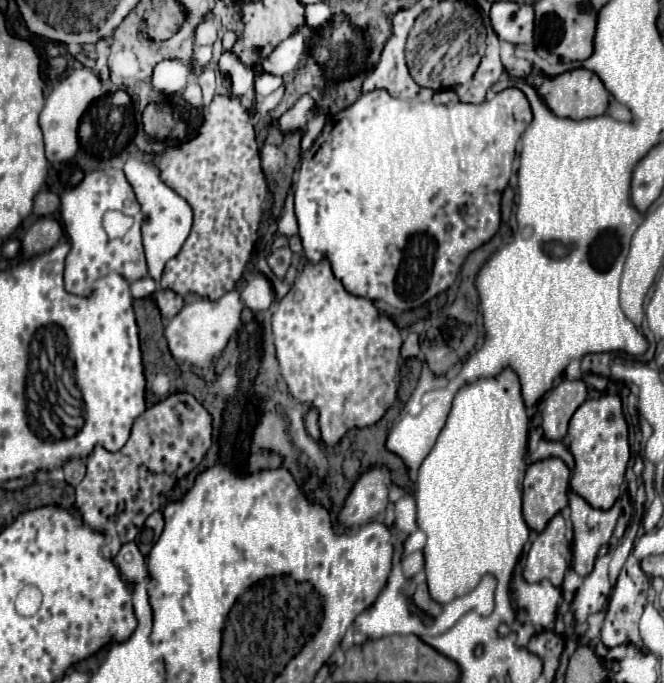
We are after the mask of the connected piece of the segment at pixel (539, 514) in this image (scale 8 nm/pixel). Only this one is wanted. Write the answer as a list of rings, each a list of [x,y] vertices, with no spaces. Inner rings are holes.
[[[550,457],[536,461],[528,467],[524,479],[524,519],[532,531],[542,533],[546,523],[568,505],[568,481],[570,469],[564,465],[562,459]]]

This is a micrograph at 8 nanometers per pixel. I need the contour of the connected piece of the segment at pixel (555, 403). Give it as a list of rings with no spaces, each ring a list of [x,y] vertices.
[[[562,379],[550,389],[538,404],[542,416],[544,437],[550,441],[562,441],[568,429],[568,421],[574,411],[586,401],[586,385],[582,381]]]

